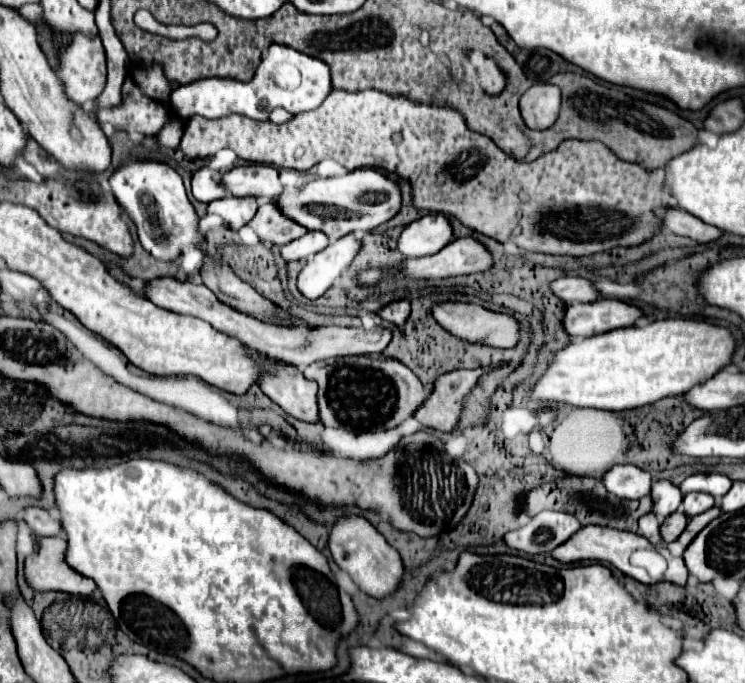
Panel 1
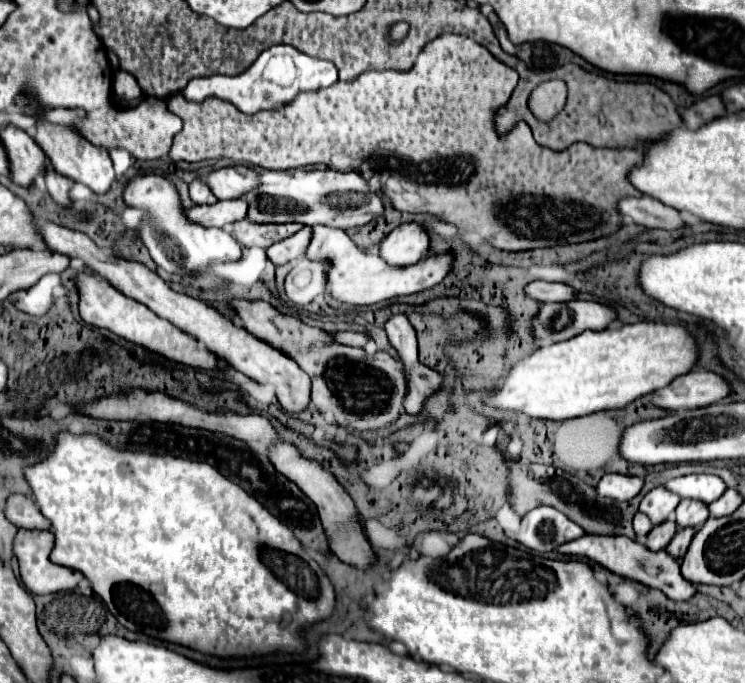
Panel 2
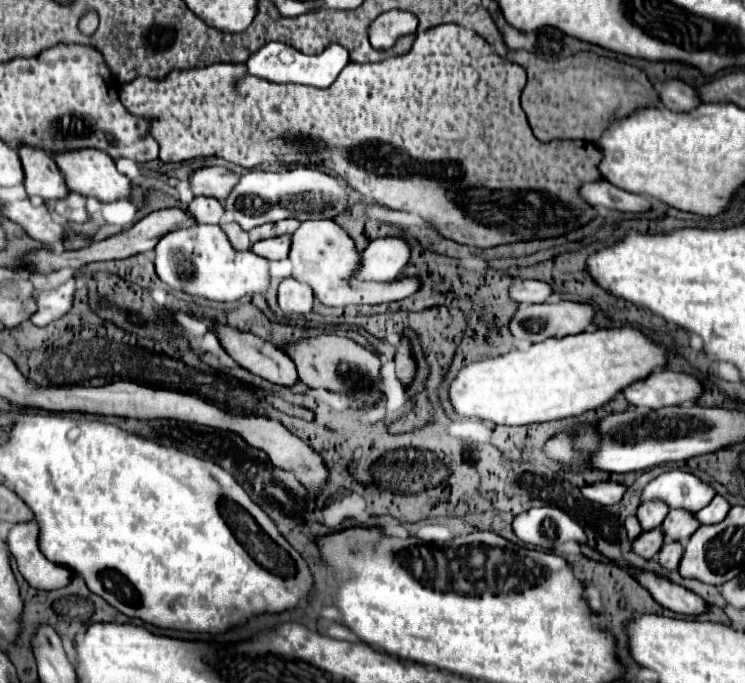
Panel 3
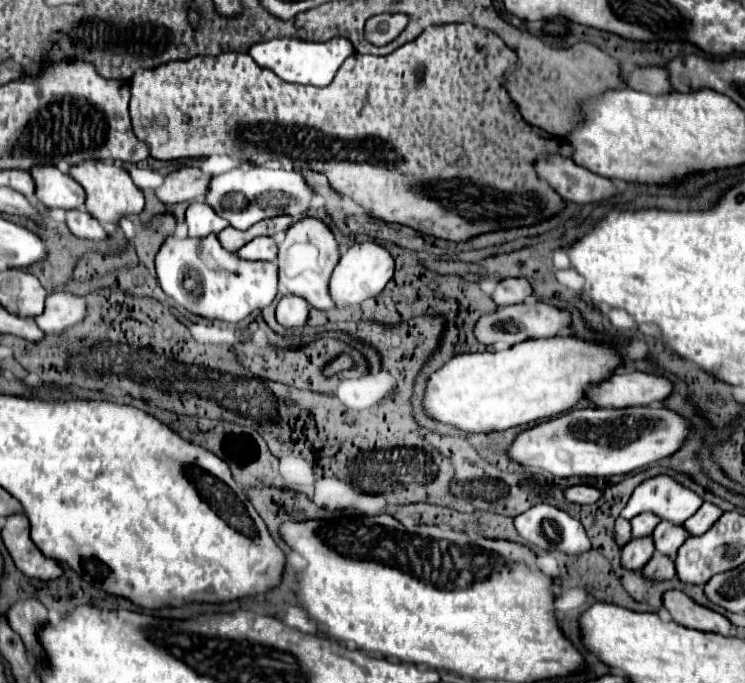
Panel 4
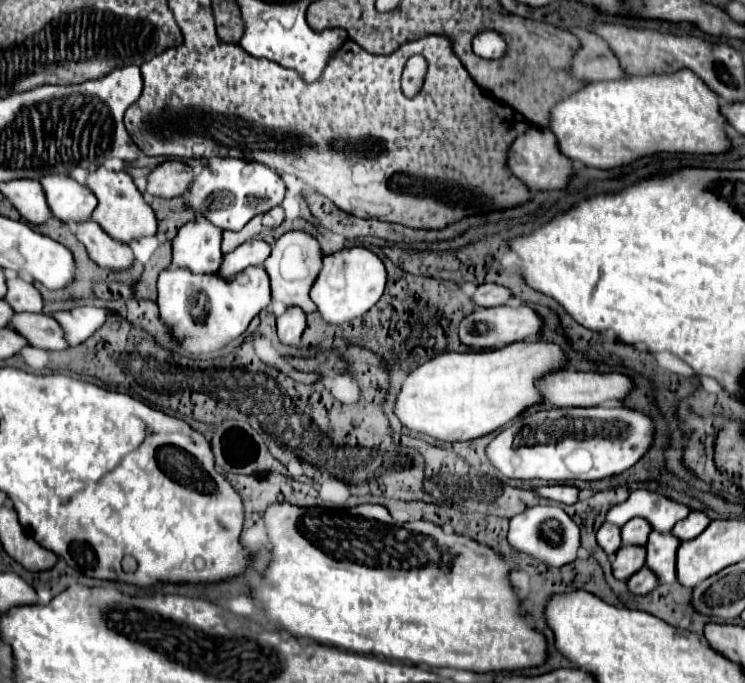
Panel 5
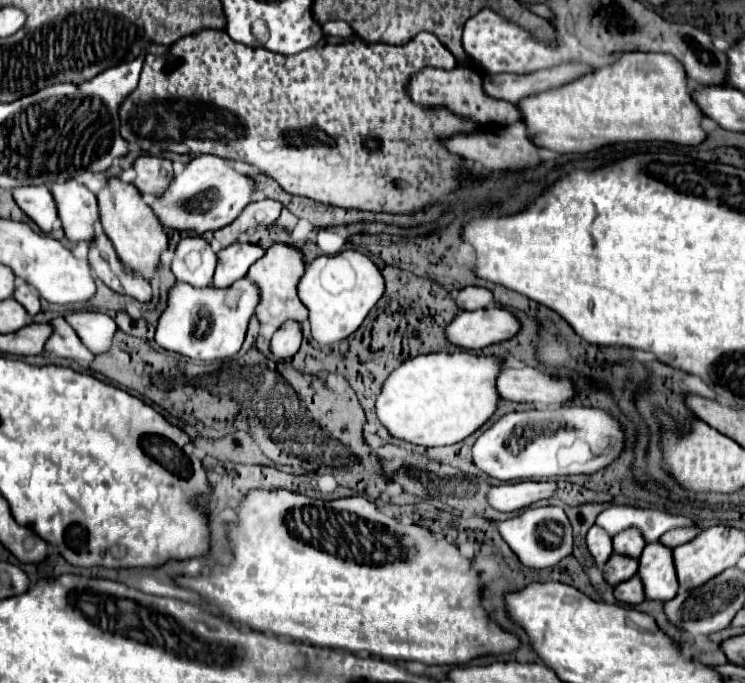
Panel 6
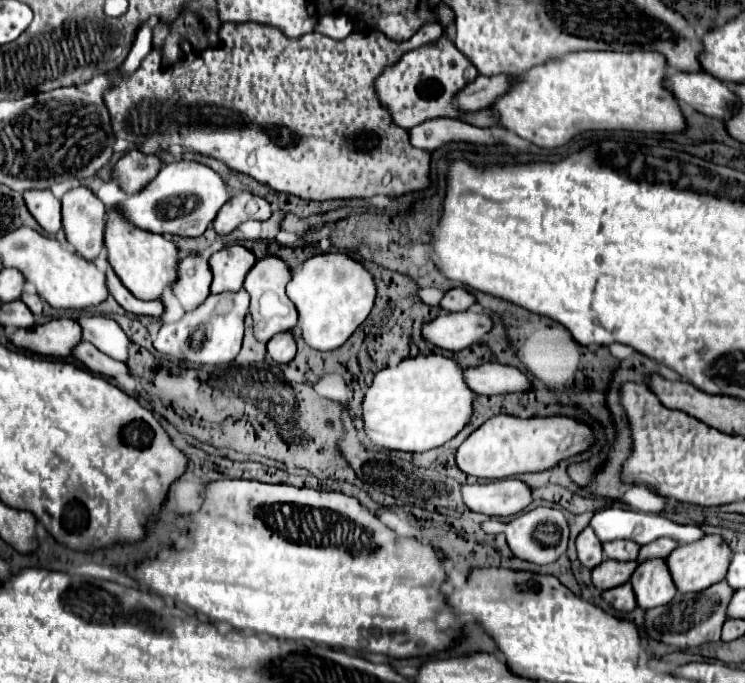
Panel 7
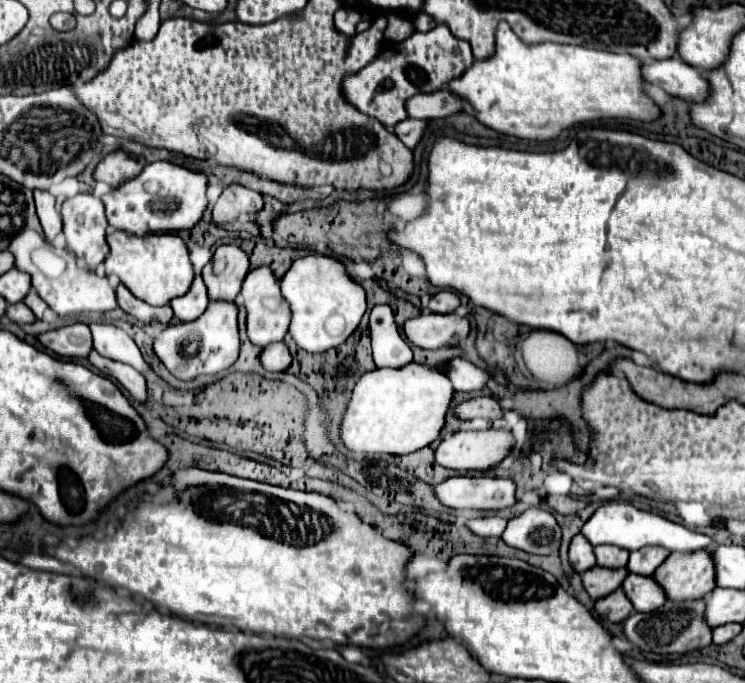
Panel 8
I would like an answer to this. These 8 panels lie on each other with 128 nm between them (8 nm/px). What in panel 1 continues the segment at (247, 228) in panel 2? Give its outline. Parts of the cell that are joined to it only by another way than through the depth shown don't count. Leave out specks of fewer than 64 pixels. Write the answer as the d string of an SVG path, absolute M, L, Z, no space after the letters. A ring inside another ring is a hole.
M274 200L260 206L258 214L252 218L252 222L248 226L254 228L254 232L258 234L260 240L270 240L272 244L278 244L278 246L284 246L308 232L308 228L304 228L298 222L292 222L288 216L284 216L278 210L278 206L274 204Z

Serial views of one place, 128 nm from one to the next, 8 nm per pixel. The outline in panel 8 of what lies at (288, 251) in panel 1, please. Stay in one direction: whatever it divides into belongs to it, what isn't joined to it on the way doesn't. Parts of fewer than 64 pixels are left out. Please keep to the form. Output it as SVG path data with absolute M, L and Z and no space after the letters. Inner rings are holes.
M234 244L220 246L212 260L204 266L202 278L208 286L208 296L210 300L226 298L228 302L234 300L240 292L242 280L250 270L248 256L242 248Z

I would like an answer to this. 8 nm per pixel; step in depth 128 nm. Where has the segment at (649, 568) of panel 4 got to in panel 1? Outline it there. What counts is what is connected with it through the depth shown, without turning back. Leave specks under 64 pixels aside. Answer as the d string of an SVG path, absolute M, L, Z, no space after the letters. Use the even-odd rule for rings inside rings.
M714 504L710 510L706 510L706 514L698 514L698 516L694 516L694 518L690 518L690 522L688 522L684 534L678 538L678 540L682 542L682 546L688 546L688 544L692 542L692 538L694 538L704 526L708 526L708 522L712 522L712 520L718 518L720 514L722 514L720 506Z

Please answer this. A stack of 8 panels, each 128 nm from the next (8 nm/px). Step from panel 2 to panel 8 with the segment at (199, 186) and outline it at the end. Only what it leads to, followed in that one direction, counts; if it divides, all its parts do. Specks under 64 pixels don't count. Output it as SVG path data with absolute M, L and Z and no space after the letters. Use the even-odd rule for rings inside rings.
M196 272L190 290L184 296L178 296L178 298L170 300L170 306L174 310L174 316L178 320L182 320L182 322L188 322L188 320L198 318L206 310L208 304L210 304L210 300L208 300L206 284L204 284L200 272Z

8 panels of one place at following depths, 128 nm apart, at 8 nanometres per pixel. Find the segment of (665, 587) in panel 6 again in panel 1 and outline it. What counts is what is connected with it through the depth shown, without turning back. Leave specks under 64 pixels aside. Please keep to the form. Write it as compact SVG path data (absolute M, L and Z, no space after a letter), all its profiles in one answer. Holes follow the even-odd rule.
M690 492L690 494L684 494L684 500L682 500L682 510L686 512L688 518L700 512L706 512L712 506L714 506L714 496L706 492Z

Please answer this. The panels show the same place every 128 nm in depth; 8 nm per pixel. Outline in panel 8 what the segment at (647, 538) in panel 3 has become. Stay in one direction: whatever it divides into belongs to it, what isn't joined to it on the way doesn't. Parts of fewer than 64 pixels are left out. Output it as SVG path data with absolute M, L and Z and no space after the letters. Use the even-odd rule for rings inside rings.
M594 566L588 572L584 572L582 582L586 592L592 596L592 600L604 598L606 594L612 594L616 588L622 586L624 578L628 576L626 568L602 568L602 566Z

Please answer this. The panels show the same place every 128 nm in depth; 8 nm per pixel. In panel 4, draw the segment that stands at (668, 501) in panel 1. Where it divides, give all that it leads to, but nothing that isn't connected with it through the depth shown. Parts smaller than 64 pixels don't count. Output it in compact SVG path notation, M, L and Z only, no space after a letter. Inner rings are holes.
M642 512L630 522L632 522L632 538L642 538L642 536L650 536L654 532L654 526L658 526L660 518L652 512Z

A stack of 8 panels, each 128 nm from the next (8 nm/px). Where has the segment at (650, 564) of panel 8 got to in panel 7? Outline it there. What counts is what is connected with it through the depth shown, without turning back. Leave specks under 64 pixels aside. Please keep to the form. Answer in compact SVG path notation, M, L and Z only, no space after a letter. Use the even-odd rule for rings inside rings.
M658 538L658 540L640 548L638 562L646 560L646 558L666 558L676 546L678 546L678 542L674 538Z

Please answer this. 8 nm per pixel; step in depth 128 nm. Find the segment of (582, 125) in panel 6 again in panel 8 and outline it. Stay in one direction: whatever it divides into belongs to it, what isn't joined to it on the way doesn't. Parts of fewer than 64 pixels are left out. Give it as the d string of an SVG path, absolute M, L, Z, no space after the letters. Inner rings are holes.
M500 22L496 32L496 54L488 60L474 60L474 66L462 74L462 78L448 86L456 94L462 94L476 110L476 118L488 128L510 134L524 140L548 142L560 136L562 130L592 122L600 118L632 118L640 122L652 122L662 116L660 108L644 92L642 62L630 54L614 54L604 50L590 50L582 46L566 46L544 42L538 46L526 46L506 22Z

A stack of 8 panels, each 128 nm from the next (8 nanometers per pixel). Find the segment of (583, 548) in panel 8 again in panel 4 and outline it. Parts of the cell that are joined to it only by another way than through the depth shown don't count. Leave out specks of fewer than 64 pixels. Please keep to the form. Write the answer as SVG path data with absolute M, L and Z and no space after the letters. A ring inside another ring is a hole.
M618 518L616 520L616 526L614 526L614 538L620 546L628 544L630 538L632 538L632 530L630 530L630 520L626 518Z

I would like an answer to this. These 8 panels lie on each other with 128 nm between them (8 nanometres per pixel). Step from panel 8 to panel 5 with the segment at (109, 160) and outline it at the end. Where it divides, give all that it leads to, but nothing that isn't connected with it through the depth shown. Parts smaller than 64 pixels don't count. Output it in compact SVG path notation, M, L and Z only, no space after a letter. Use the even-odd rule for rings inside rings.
M164 162L148 174L146 192L158 198L176 198L188 192L192 180L194 172L190 166L182 162Z

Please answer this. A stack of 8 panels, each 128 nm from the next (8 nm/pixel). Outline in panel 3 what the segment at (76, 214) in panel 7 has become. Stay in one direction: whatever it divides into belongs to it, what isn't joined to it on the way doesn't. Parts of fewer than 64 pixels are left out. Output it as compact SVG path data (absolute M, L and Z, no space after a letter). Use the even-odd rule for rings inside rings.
M22 144L18 156L22 162L24 188L28 196L40 196L42 200L58 200L66 196L68 188L58 166L42 148Z

